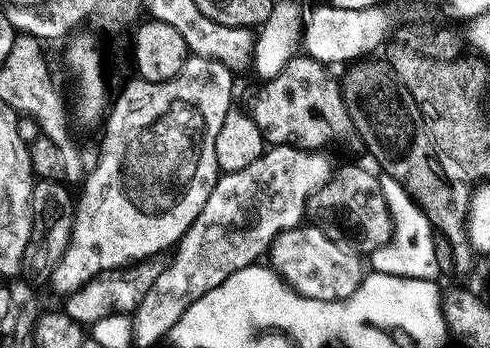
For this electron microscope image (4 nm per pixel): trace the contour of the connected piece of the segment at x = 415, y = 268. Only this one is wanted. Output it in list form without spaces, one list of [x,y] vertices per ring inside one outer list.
[[[379,175],[379,186],[382,187],[383,198],[390,210],[392,234],[391,240],[369,255],[369,267],[378,273],[393,274],[395,277],[418,278],[419,280],[436,280],[440,275],[438,258],[434,255],[433,238],[435,228],[426,218],[425,212],[414,202],[401,183],[394,181],[389,175]]]

